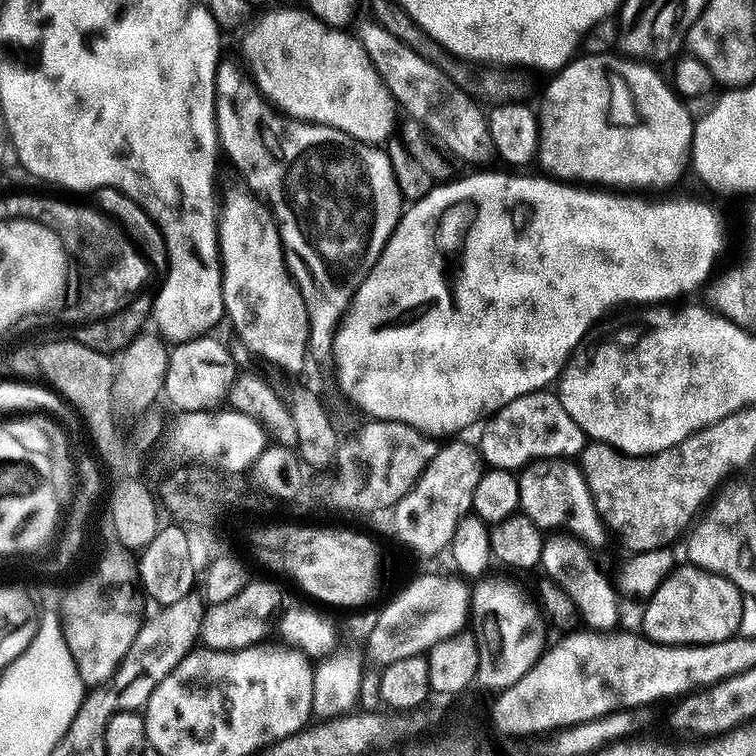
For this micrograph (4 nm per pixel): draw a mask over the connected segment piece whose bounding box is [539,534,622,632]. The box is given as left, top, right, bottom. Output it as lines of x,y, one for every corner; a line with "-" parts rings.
548,534
544,537
539,567
568,594
585,627
591,631
613,631
619,625
622,598
615,583
592,563
591,555
588,545
571,534

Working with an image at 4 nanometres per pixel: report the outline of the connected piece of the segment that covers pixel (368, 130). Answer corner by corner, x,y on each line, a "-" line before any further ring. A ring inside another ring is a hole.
272,8
245,30
240,48
252,66
251,79
283,115
334,126
364,144
383,145
398,124
397,101
386,82
351,31
332,28
300,8

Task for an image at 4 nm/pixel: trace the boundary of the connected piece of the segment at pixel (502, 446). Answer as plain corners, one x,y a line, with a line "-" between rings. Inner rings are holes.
547,389
508,402
492,414
488,423
481,440
478,440
478,447
485,465
491,469
516,472
534,460
574,458
588,443
581,427
562,406
559,395

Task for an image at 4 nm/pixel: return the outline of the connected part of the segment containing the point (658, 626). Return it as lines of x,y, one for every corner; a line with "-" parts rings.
685,563
684,568
673,567
672,572
660,583
658,590
647,597
644,608
643,635
656,644
713,644
730,640
740,631
743,600
739,588
724,576
695,568

